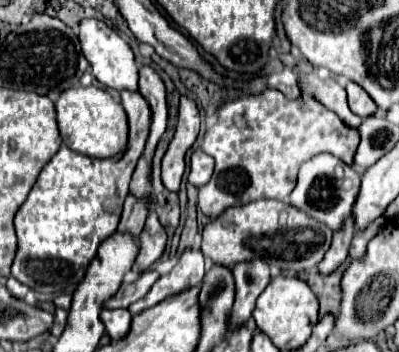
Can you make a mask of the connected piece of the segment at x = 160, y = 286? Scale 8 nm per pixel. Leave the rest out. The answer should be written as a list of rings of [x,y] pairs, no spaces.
[[[193,249],[183,251],[179,257],[179,263],[171,269],[171,273],[161,275],[159,281],[149,289],[149,293],[129,307],[131,315],[137,315],[149,307],[157,305],[165,297],[171,297],[171,295],[177,295],[185,289],[195,287],[203,279],[203,275],[205,275],[203,253],[193,251]]]

